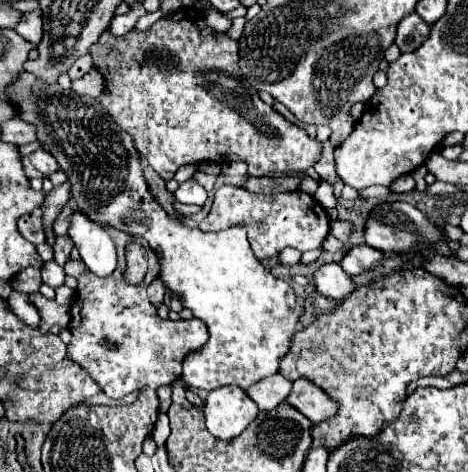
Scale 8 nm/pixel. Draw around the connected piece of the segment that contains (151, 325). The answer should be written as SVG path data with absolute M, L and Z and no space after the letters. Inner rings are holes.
M108 230L110 238L116 242L118 250L118 270L114 270L108 278L92 276L82 262L70 260L64 270L66 274L78 280L78 296L76 296L76 312L70 312L68 330L72 332L72 342L68 344L68 356L84 366L90 376L98 382L98 386L110 398L124 398L130 392L142 390L142 386L160 388L172 384L182 376L182 358L186 350L194 350L206 342L206 324L192 320L162 320L156 314L156 308L148 302L146 288L158 274L158 256L148 248L148 272L144 280L136 286L124 280L126 272L126 244L132 242L132 236L120 230ZM108 338L114 342L114 348L100 346L100 340Z

